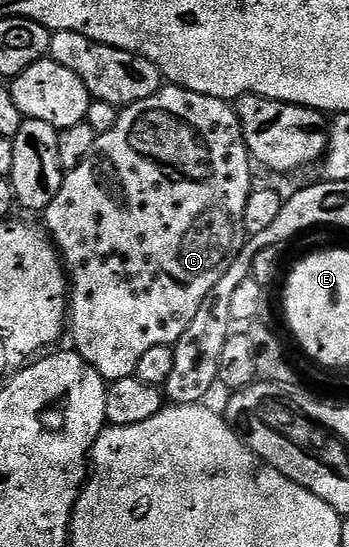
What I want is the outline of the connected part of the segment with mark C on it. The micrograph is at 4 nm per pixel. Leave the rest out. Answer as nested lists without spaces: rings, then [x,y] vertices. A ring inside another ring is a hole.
[[[171,84],[165,85],[154,96],[150,96],[150,100],[138,100],[138,104],[130,104],[123,107],[116,115],[116,123],[112,130],[97,137],[94,148],[90,152],[90,156],[86,156],[86,160],[82,160],[82,164],[78,164],[78,168],[67,171],[64,175],[64,183],[58,192],[58,196],[54,196],[54,200],[42,212],[42,225],[48,232],[48,237],[56,243],[57,250],[60,251],[60,260],[64,263],[64,269],[68,275],[68,312],[66,315],[66,330],[70,335],[72,333],[71,345],[74,347],[75,353],[82,355],[88,365],[93,366],[101,376],[108,382],[117,382],[123,378],[133,377],[138,368],[138,360],[142,360],[142,356],[150,348],[158,348],[159,346],[175,346],[176,341],[182,336],[182,332],[186,332],[186,327],[190,325],[190,320],[194,320],[194,315],[198,313],[198,308],[202,304],[202,300],[206,300],[206,292],[210,292],[210,288],[214,288],[214,284],[218,284],[218,276],[222,276],[222,272],[226,272],[226,268],[230,264],[230,260],[236,255],[238,249],[238,241],[236,242],[236,233],[239,235],[244,228],[244,213],[246,212],[246,200],[252,194],[254,183],[252,183],[252,166],[253,159],[248,153],[248,145],[244,143],[244,133],[240,127],[240,121],[236,115],[235,109],[225,99],[215,98],[214,96],[202,96],[198,92],[190,92],[184,90],[180,86]]]

